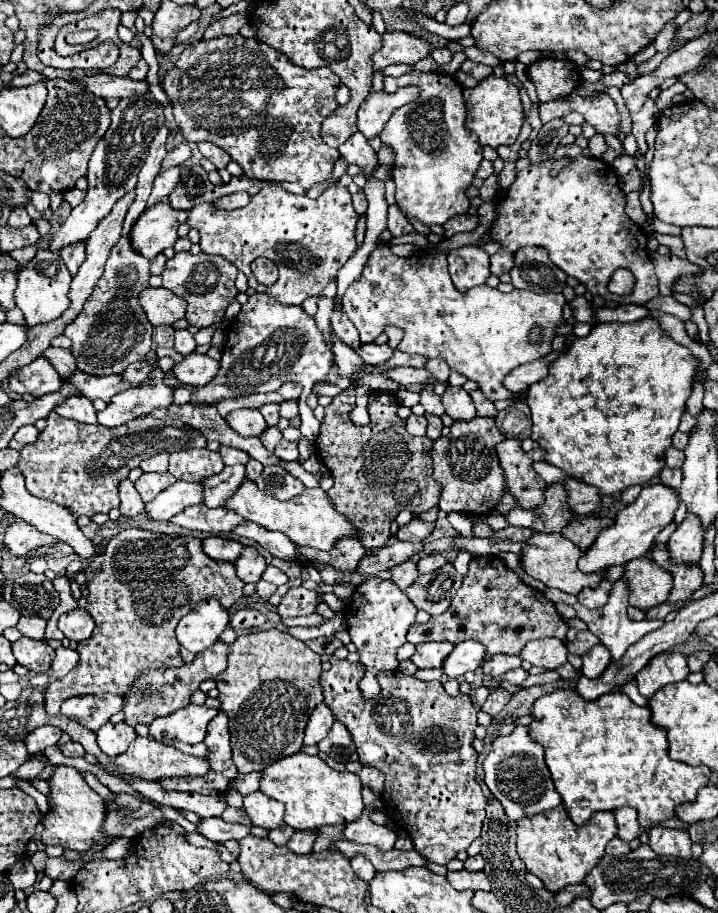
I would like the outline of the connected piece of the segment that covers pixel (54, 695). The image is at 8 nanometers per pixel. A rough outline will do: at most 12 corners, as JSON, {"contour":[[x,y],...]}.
{"contour":[[123,530],[85,566],[95,620],[49,684],[125,696],[183,666],[181,616],[245,582],[199,538]]}

